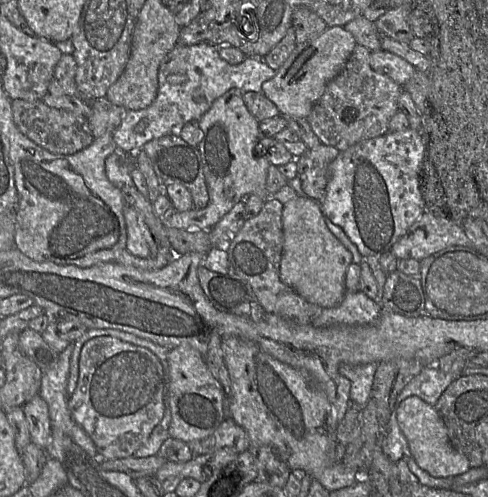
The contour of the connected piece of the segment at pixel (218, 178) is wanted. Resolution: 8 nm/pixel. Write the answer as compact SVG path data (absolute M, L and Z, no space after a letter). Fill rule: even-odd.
M232 88L217 98L210 109L199 119L203 138L199 144L203 172L209 193L209 203L205 208L193 208L185 212L173 210L159 217L168 228L185 230L212 229L236 203L249 195L257 195L267 200L267 173L270 163L266 157L256 156L255 147L260 139L259 121L249 112L243 92Z

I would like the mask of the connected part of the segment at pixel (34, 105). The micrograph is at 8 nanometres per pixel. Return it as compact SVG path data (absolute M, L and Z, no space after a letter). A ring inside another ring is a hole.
M11 100L13 120L22 134L53 154L72 155L90 146L94 141L85 116L56 109L40 101Z

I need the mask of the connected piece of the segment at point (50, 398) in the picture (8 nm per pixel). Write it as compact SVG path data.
M74 342L59 353L56 365L42 374L39 395L48 405L51 428L60 429L70 436L91 457L97 457L97 449L88 434L75 423L68 402L67 383Z

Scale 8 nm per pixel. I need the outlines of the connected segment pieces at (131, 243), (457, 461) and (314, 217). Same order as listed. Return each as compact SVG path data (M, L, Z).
M127 203L124 208L124 219L127 230L126 249L141 258L155 257L159 246L145 223L142 213Z
M412 396L404 400L397 414L402 429L416 463L435 478L457 477L472 467L468 458L451 444L448 429L436 408L421 398Z
M297 195L283 206L281 280L312 304L322 308L337 306L347 291L345 276L347 268L353 263L351 252L329 230L321 205L316 200Z

